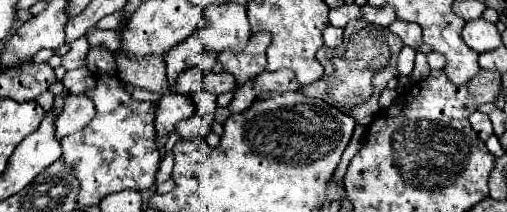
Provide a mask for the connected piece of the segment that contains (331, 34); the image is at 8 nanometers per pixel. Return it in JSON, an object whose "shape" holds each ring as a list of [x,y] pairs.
{"shape":[[[328,26],[324,30],[324,44],[330,46],[330,48],[336,48],[342,44],[342,34],[344,34],[344,28],[334,28],[334,26]]]}

